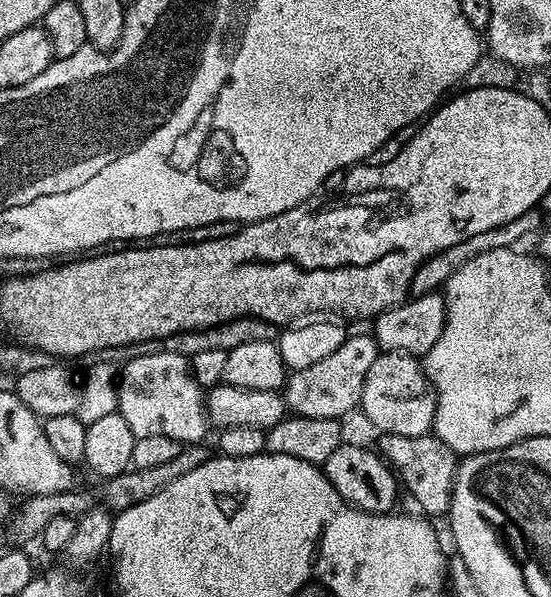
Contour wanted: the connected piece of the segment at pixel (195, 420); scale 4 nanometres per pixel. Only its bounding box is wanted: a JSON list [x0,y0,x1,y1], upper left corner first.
[115,350,210,445]

